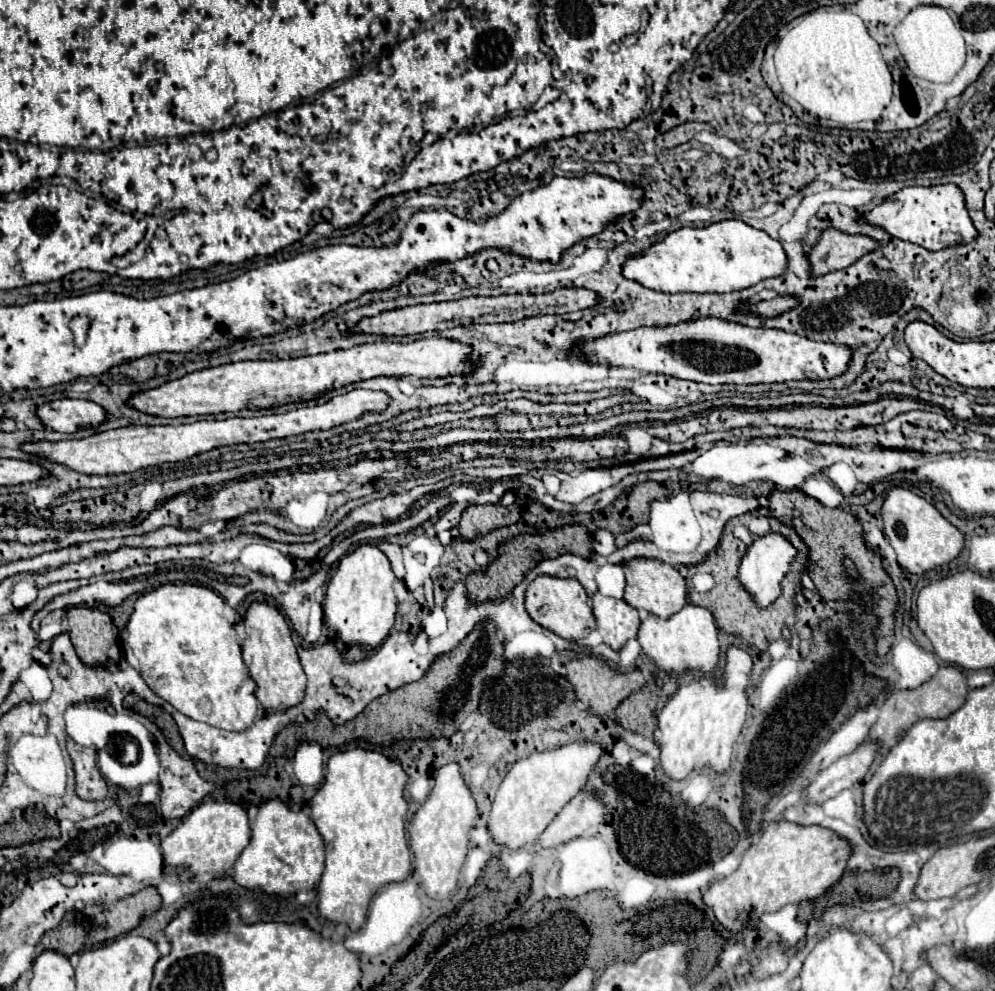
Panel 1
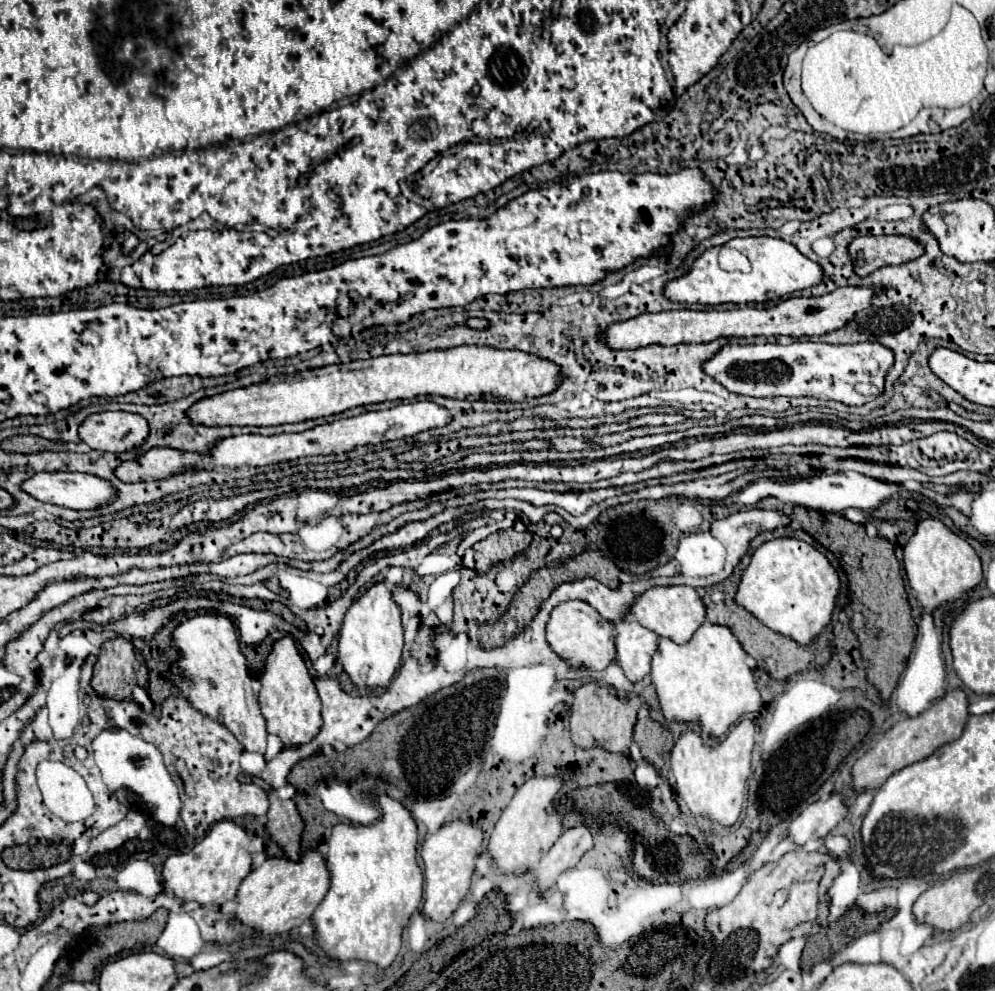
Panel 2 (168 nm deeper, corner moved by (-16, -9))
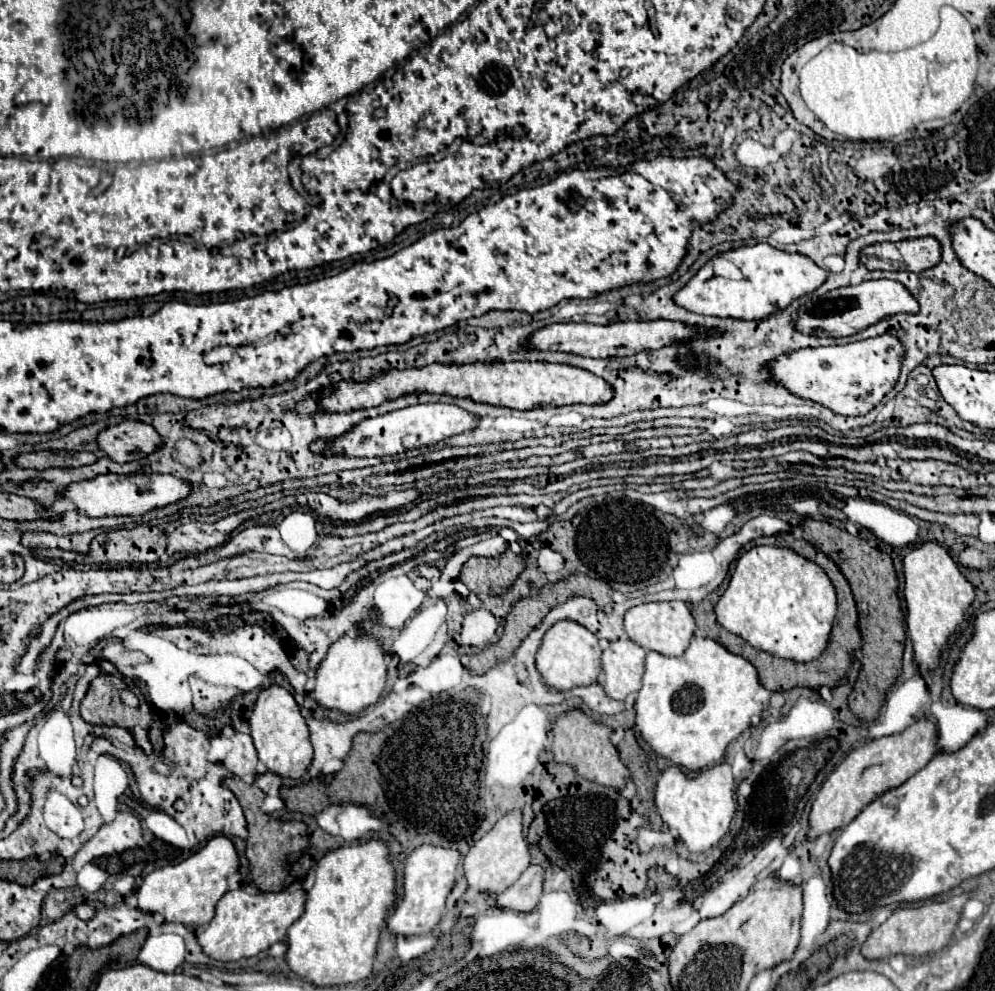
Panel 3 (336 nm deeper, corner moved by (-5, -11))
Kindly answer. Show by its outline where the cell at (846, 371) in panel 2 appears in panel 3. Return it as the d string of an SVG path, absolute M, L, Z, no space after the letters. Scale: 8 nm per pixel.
M889 335L863 339L833 347L805 347L783 353L767 363L769 381L785 387L789 393L821 403L841 415L865 415L881 397L893 389L901 371L903 345Z

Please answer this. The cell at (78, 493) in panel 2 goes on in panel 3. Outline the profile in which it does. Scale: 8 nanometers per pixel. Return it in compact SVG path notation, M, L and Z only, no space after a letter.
M97 475L87 481L69 483L61 497L77 505L77 513L85 517L107 517L107 515L143 515L153 507L175 503L191 491L191 485L173 475Z

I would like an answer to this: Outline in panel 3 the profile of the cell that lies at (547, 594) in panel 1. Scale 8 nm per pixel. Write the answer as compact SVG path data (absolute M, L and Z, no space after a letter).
M563 619L551 625L551 629L545 633L541 647L537 649L537 669L543 675L543 681L551 689L573 689L579 685L591 685L601 675L601 647L599 639L579 625L577 621Z

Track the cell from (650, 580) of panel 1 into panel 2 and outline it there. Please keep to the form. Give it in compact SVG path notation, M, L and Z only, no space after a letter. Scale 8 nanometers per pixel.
M678 585L678 587L652 587L644 595L638 597L632 607L632 617L642 625L654 631L658 637L668 637L674 643L688 643L688 639L696 633L696 629L706 619L706 609L696 589Z

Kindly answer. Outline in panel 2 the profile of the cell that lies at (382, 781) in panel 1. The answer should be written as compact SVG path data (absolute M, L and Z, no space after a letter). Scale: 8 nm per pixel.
M388 795L378 799L382 809L382 819L368 827L356 827L338 823L332 829L332 837L328 841L328 857L326 867L330 873L330 891L326 893L324 901L316 907L312 915L314 937L316 945L330 957L340 963L344 961L366 961L374 963L378 969L386 969L400 951L400 937L408 919L414 911L418 911L422 901L422 887L424 875L416 863L416 823L410 811L394 801Z

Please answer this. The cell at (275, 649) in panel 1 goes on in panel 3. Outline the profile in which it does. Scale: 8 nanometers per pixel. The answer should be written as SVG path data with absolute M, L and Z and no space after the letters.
M277 683L263 689L255 701L253 711L249 713L249 725L259 759L269 771L293 779L299 779L305 773L313 757L313 747L309 743L309 729L305 717L301 715L301 709L291 691Z

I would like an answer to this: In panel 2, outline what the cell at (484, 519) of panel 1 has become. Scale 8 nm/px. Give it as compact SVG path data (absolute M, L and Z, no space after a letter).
M508 529L490 535L488 539L474 545L476 571L480 575L488 573L492 565L514 559L520 551L526 551L530 543L532 543L532 535L528 531L518 533L516 529Z

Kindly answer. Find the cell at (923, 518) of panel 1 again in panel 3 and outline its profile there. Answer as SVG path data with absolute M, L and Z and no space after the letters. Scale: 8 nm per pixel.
M923 541L915 545L903 559L905 589L903 599L907 605L907 629L913 641L915 665L927 665L933 669L937 665L939 651L947 643L949 635L963 621L967 607L975 599L975 589L953 561L949 549L935 541Z

